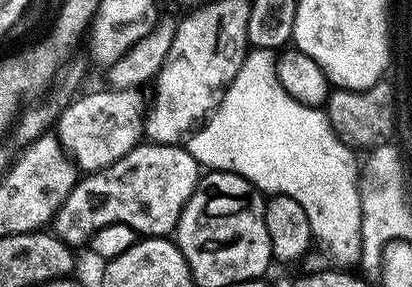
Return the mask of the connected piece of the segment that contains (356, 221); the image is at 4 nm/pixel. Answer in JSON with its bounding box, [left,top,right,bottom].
[187,49,362,267]

